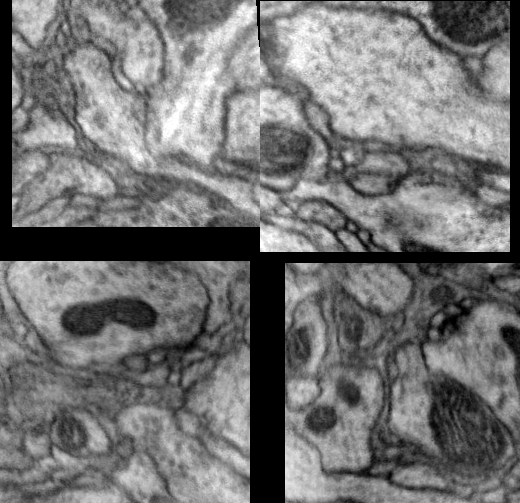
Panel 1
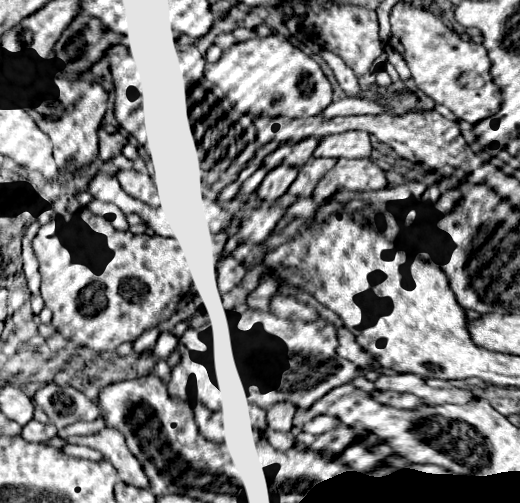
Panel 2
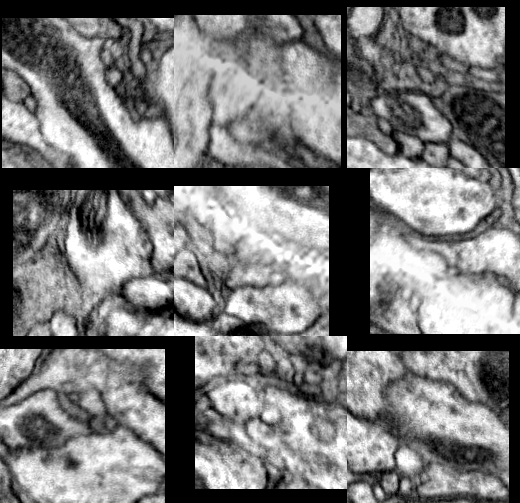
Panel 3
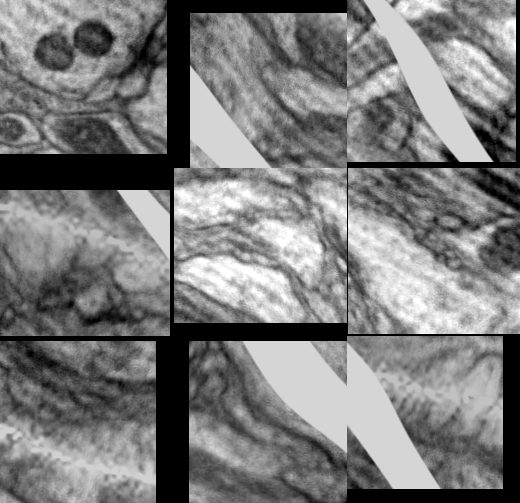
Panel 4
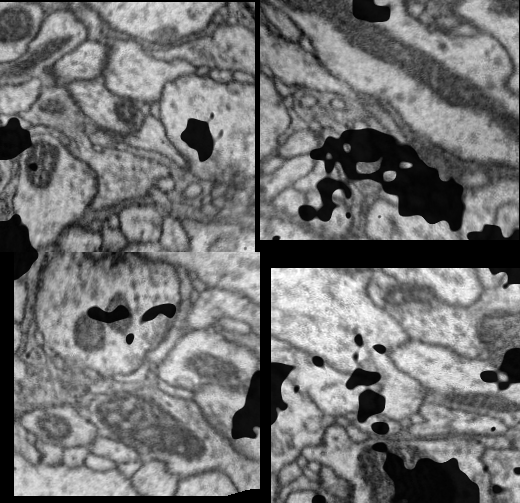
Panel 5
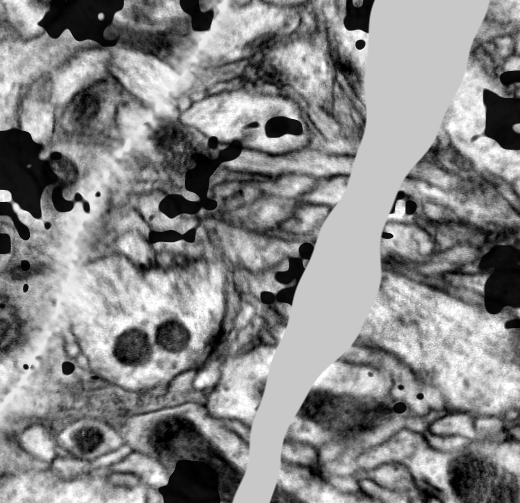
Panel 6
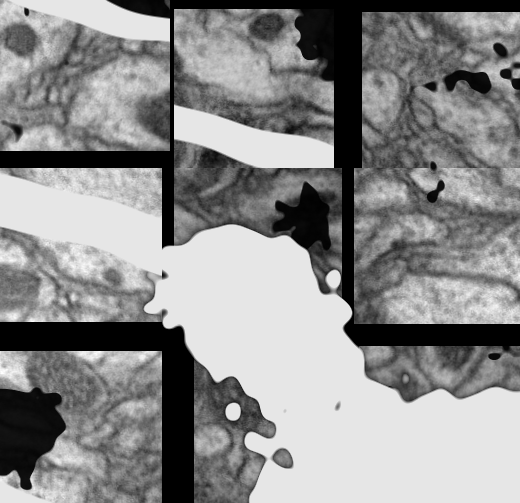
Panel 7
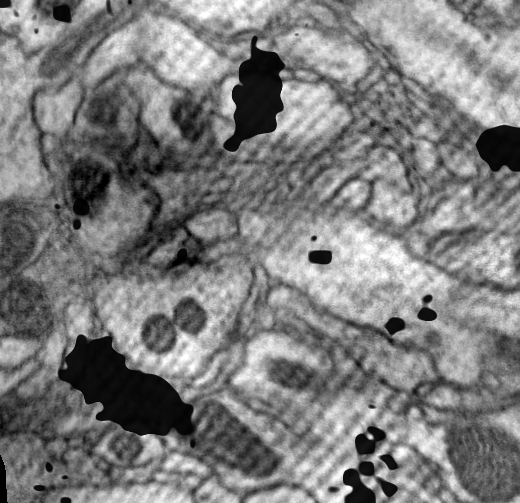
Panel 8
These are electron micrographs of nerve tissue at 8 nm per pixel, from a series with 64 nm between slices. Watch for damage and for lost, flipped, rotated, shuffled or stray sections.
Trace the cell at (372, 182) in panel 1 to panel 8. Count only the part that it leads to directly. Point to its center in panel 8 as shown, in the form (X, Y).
(436, 417)

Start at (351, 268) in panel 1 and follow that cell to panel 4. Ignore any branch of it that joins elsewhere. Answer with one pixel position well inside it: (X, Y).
(464, 66)

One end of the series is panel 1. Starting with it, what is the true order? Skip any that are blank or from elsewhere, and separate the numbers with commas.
1, 7, 2, 6, 4, 8, 5, 3

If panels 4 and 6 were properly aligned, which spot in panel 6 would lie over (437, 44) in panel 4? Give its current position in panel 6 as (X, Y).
(122, 53)

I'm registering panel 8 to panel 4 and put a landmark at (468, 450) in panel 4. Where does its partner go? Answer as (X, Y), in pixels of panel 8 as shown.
(357, 219)

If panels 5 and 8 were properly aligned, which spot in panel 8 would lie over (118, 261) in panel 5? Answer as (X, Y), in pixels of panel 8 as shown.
(178, 274)

